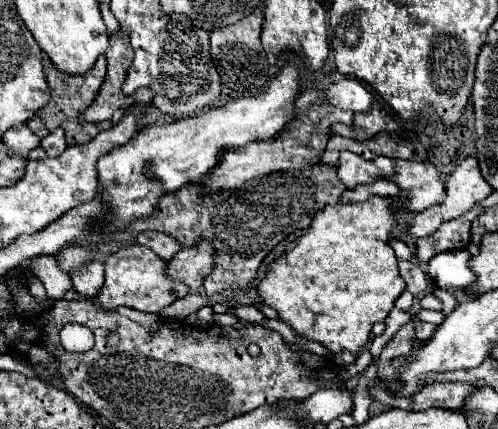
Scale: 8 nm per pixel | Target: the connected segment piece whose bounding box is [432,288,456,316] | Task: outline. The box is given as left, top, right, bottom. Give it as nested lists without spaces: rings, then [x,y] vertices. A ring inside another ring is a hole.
[[[434,288],[432,290],[432,294],[442,302],[442,312],[448,316],[454,308],[456,308],[456,298],[454,298],[454,294],[452,292],[448,292],[448,290],[438,290],[438,288]]]

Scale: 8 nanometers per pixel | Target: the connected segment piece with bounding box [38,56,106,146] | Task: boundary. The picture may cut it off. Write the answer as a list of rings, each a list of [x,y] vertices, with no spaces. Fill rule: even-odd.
[[[98,56],[96,64],[92,66],[90,72],[86,74],[66,74],[62,70],[58,70],[54,64],[48,64],[46,66],[46,82],[48,82],[48,88],[50,88],[50,94],[52,94],[52,100],[50,104],[38,112],[38,116],[42,118],[42,122],[46,124],[46,128],[52,132],[54,128],[64,128],[66,132],[66,142],[68,146],[72,144],[86,144],[90,142],[96,134],[98,134],[98,128],[96,124],[80,124],[78,122],[78,114],[82,110],[86,110],[86,106],[92,104],[92,98],[96,98],[98,90],[100,90],[100,84],[104,82],[104,76],[106,76],[106,58],[104,56]]]

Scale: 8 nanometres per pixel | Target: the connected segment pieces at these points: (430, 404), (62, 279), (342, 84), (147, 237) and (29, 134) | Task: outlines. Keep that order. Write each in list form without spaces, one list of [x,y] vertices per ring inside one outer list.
[[[432,382],[424,384],[412,396],[412,410],[428,410],[428,408],[444,408],[444,410],[460,410],[464,406],[464,398],[474,390],[474,386],[462,382]]]
[[[54,256],[34,258],[30,270],[44,284],[44,288],[48,292],[48,298],[52,298],[52,300],[64,298],[64,294],[72,288],[70,276],[64,270],[58,268],[58,262],[56,262]]]
[[[344,78],[326,90],[326,102],[334,104],[336,108],[342,108],[342,110],[366,112],[372,104],[372,94],[368,92],[368,88],[362,82]]]
[[[140,232],[136,240],[140,246],[150,248],[158,258],[162,258],[166,262],[170,258],[174,258],[174,254],[180,250],[180,244],[172,236],[162,234],[162,232]]]
[[[20,124],[20,126],[10,128],[10,130],[4,134],[2,142],[4,142],[10,150],[14,150],[18,156],[22,156],[22,158],[28,158],[28,152],[30,152],[32,148],[40,146],[40,138],[38,138],[26,124]]]

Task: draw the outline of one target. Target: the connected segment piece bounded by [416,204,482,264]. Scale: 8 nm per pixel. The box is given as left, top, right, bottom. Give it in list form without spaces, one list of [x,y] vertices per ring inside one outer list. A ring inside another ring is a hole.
[[[476,204],[468,210],[468,214],[462,214],[456,220],[444,222],[434,234],[426,238],[418,238],[416,240],[416,260],[426,264],[438,252],[466,248],[470,242],[470,224],[480,212],[482,212],[482,206]]]

